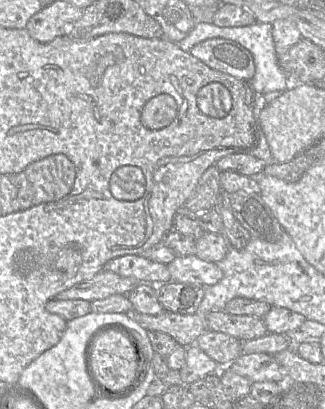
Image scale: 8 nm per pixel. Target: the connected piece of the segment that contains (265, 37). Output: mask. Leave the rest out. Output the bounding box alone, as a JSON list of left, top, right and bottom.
[176,21,291,95]

